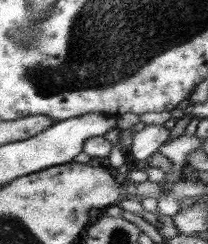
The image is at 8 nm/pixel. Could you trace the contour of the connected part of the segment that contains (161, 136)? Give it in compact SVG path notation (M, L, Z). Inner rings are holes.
M164 124L140 125L134 130L132 144L127 154L135 160L145 161L150 155L154 155L168 139L170 139L170 130Z

